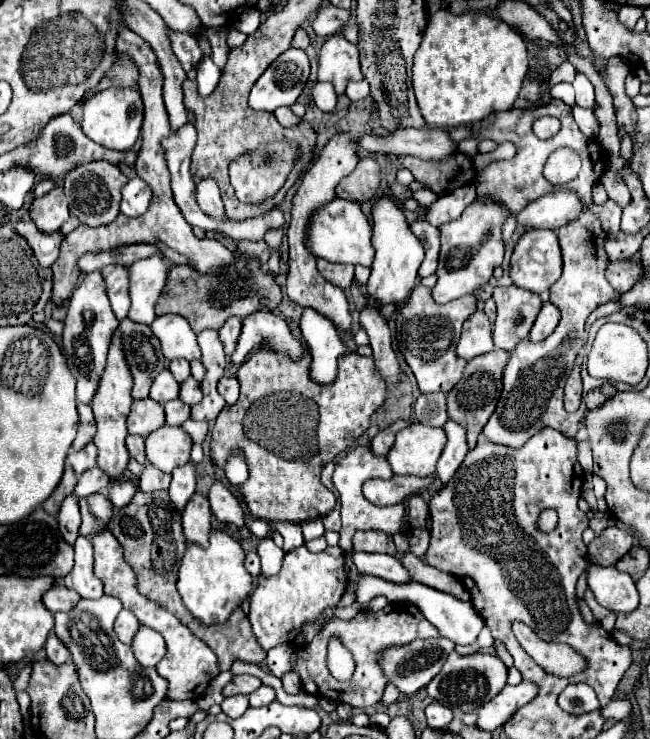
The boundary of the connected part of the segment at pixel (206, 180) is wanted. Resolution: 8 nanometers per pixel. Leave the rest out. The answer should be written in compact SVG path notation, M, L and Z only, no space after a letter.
M202 177L194 187L194 197L200 209L212 217L224 217L224 205L220 199L220 191L212 177Z

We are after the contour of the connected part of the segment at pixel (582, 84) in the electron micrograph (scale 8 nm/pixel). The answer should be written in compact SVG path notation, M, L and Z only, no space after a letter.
M577 73L572 83L576 92L576 105L584 108L592 108L595 104L595 92L593 85L582 73Z

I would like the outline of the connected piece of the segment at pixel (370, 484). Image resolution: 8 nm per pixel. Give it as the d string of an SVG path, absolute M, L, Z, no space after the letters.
M394 475L390 479L368 479L364 483L364 495L380 507L398 505L404 503L412 493L418 493L420 489L428 487L432 483L432 477L420 479L412 475Z

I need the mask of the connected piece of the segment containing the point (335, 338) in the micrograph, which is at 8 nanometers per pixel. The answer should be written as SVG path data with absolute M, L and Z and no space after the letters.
M304 309L300 329L312 355L312 365L308 371L312 381L320 385L332 385L338 377L336 361L340 355L348 353L350 345L344 341L334 323L314 309Z

